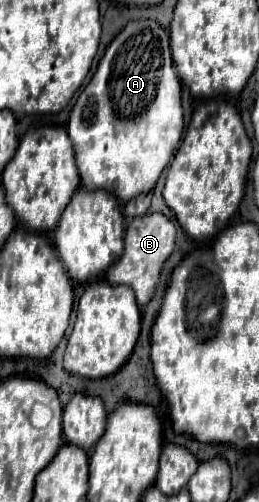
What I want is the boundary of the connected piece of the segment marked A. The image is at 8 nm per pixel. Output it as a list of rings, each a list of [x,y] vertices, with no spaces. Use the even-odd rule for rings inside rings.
[[[130,20],[108,44],[92,80],[78,96],[68,118],[68,136],[74,146],[82,186],[88,190],[108,190],[122,202],[150,192],[182,138],[184,110],[180,90],[182,86],[168,46],[168,30],[156,20]]]

